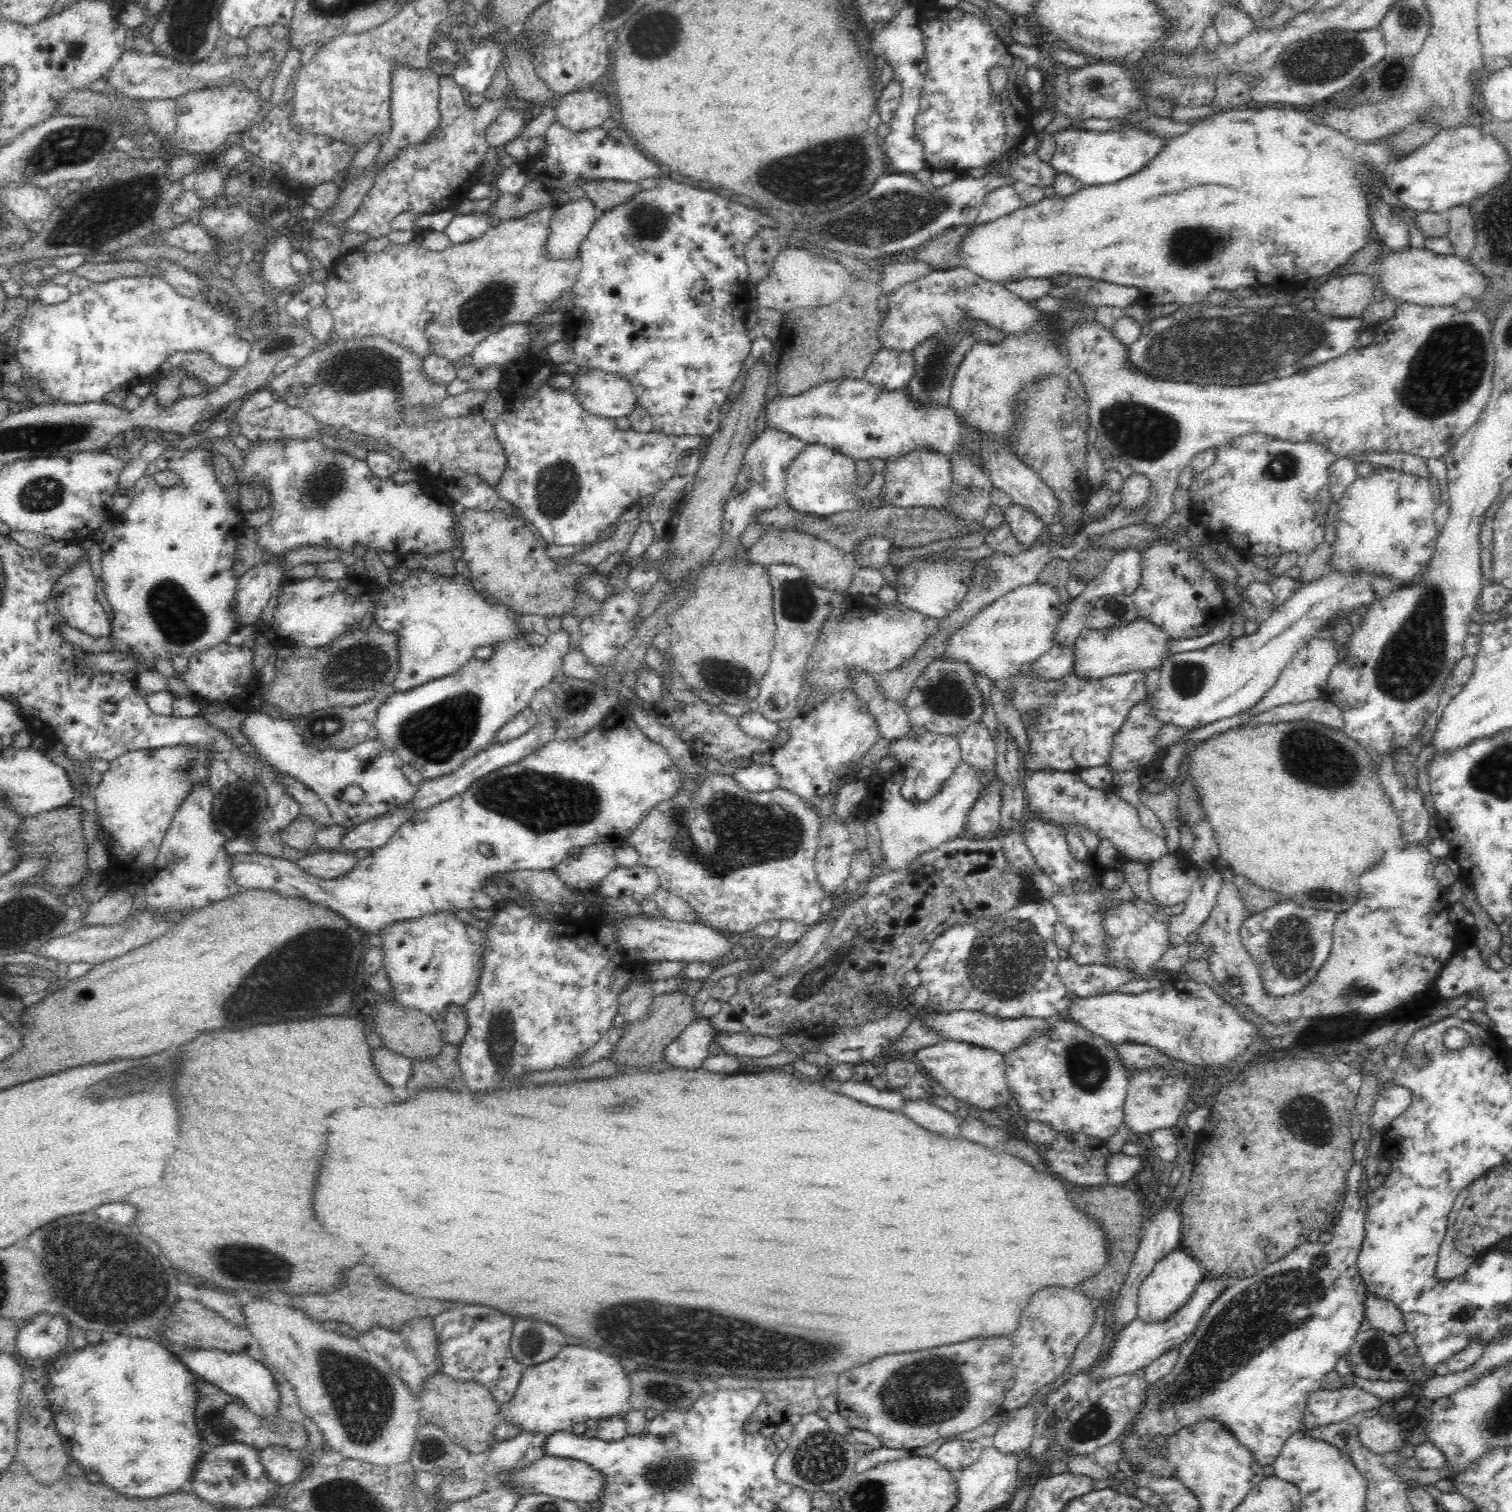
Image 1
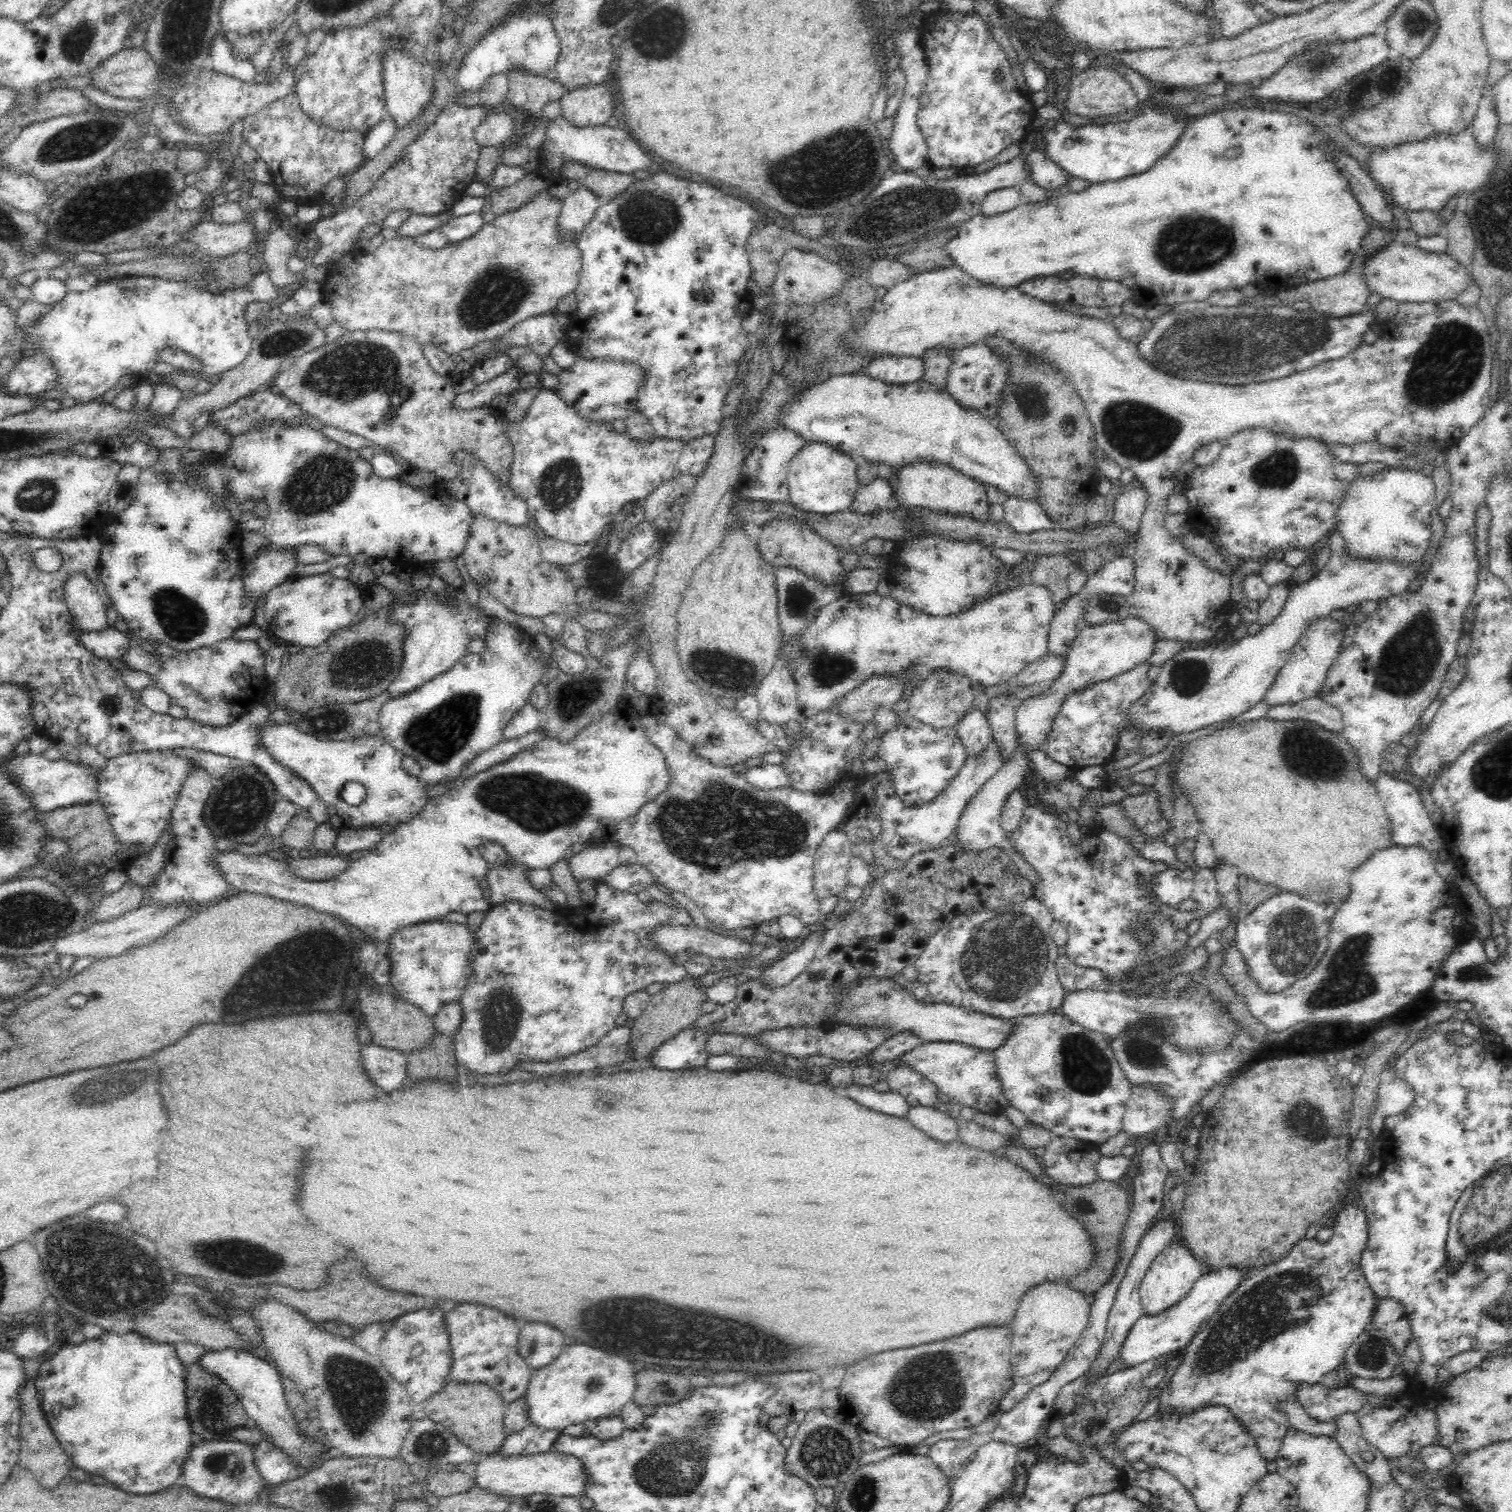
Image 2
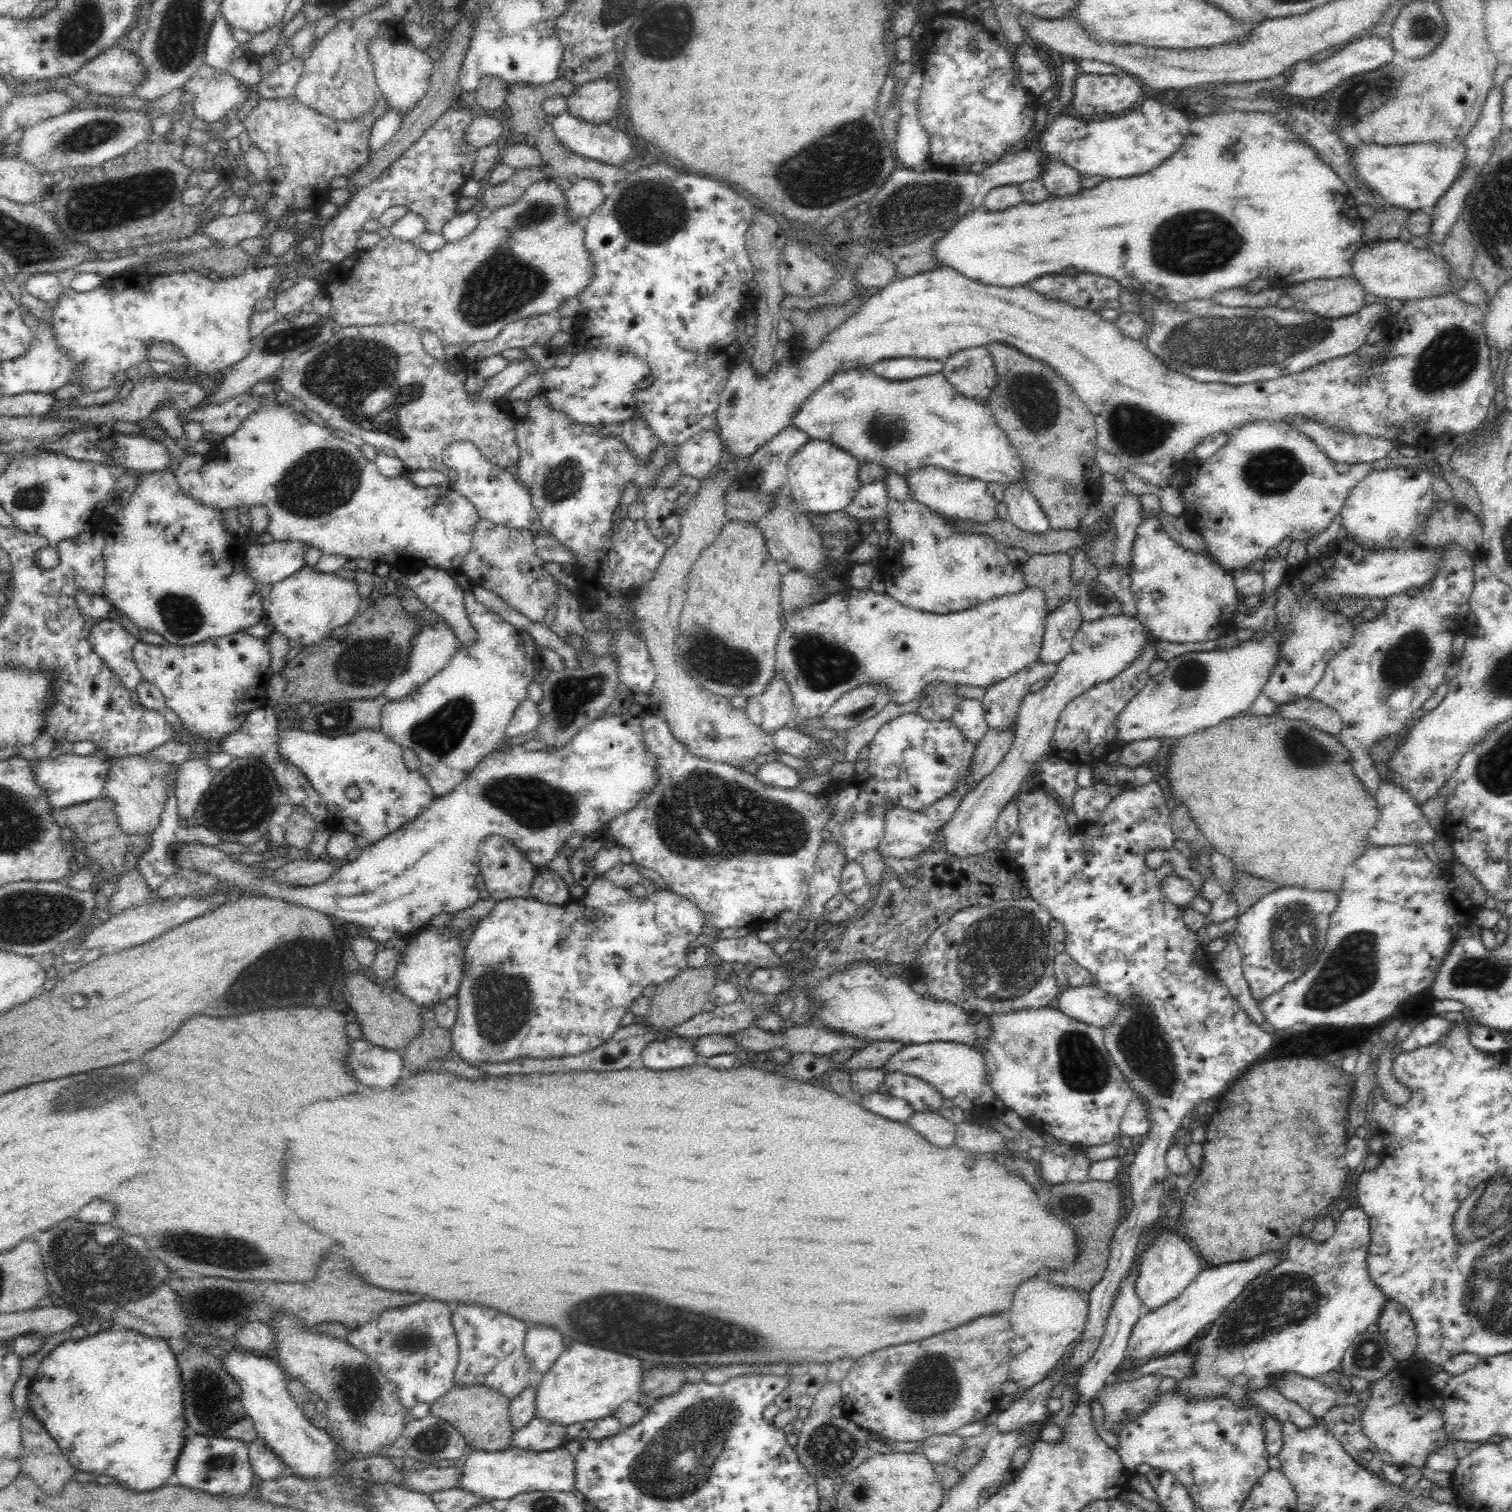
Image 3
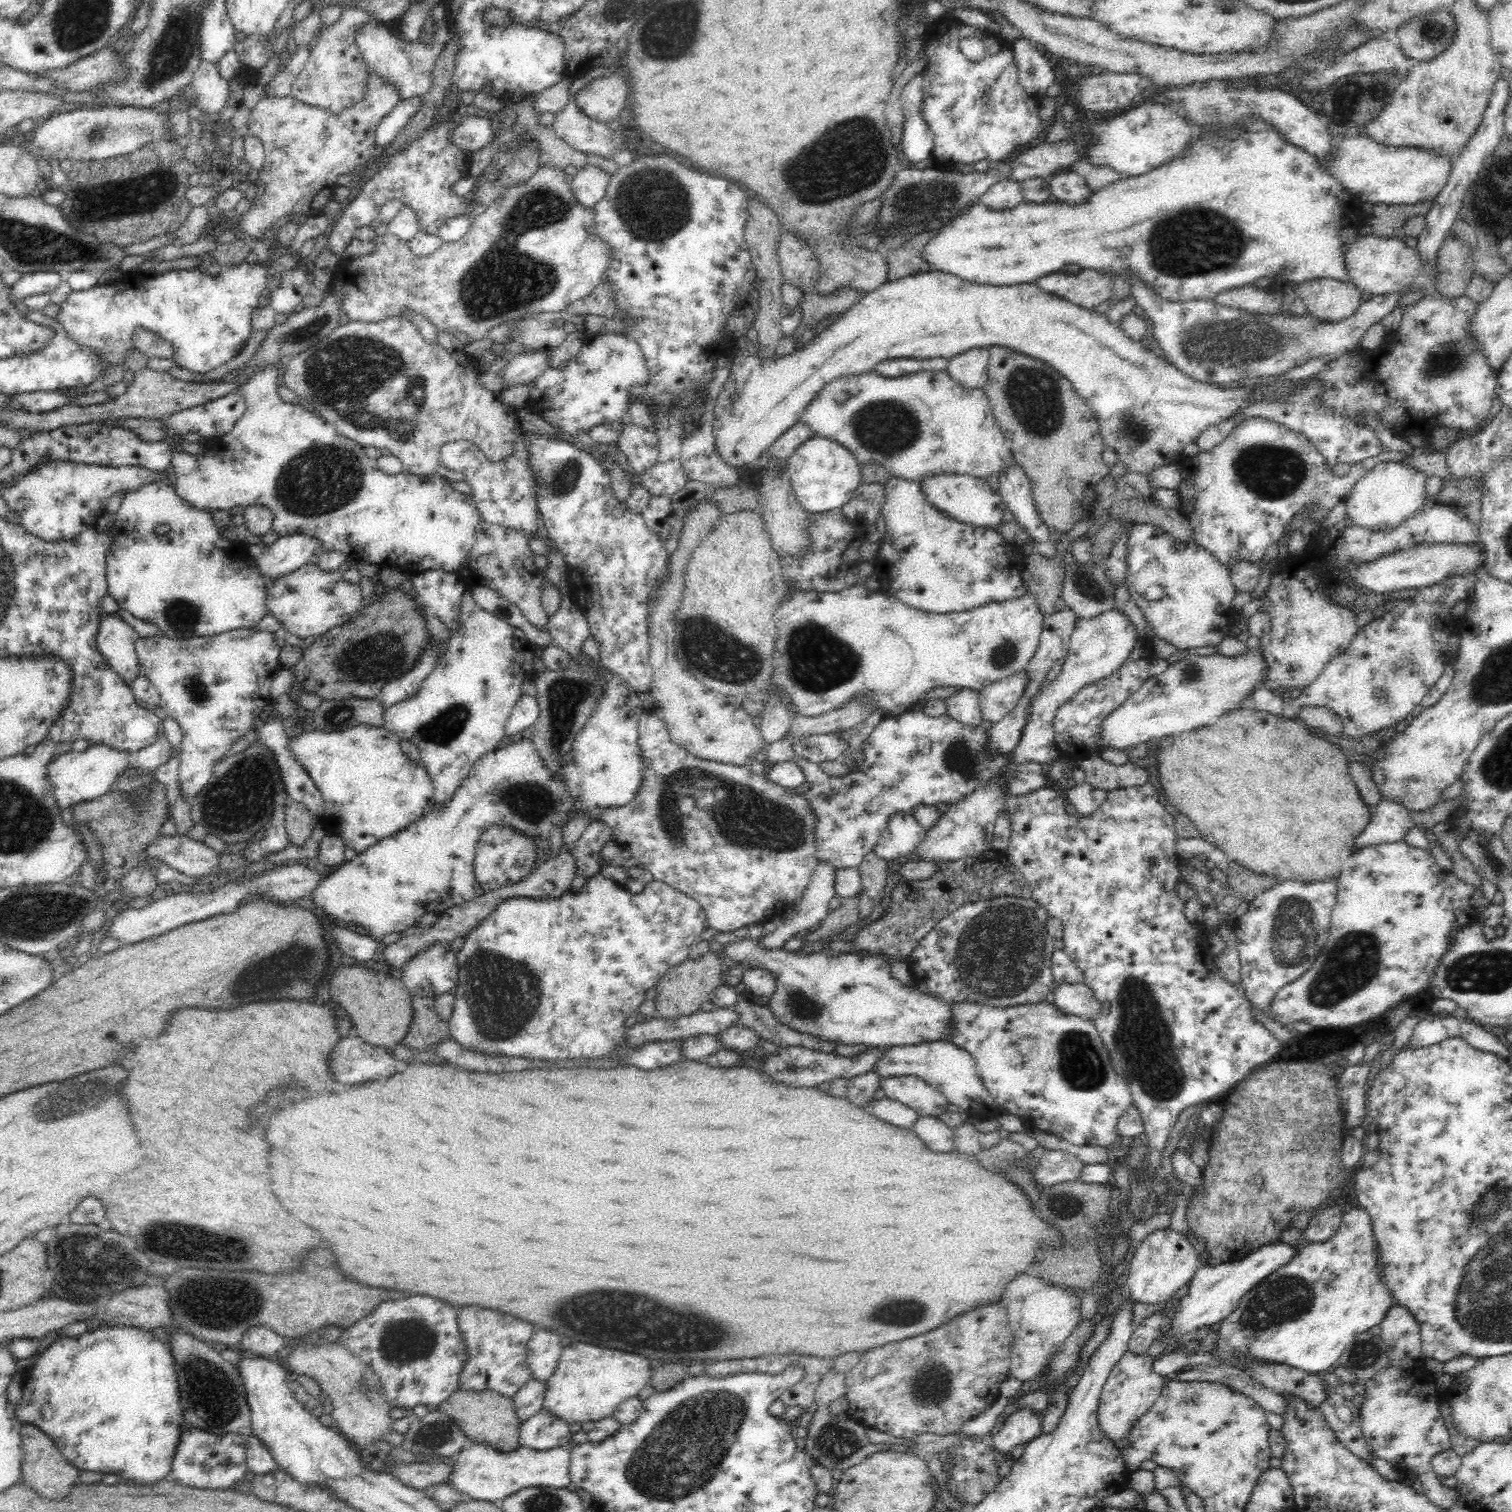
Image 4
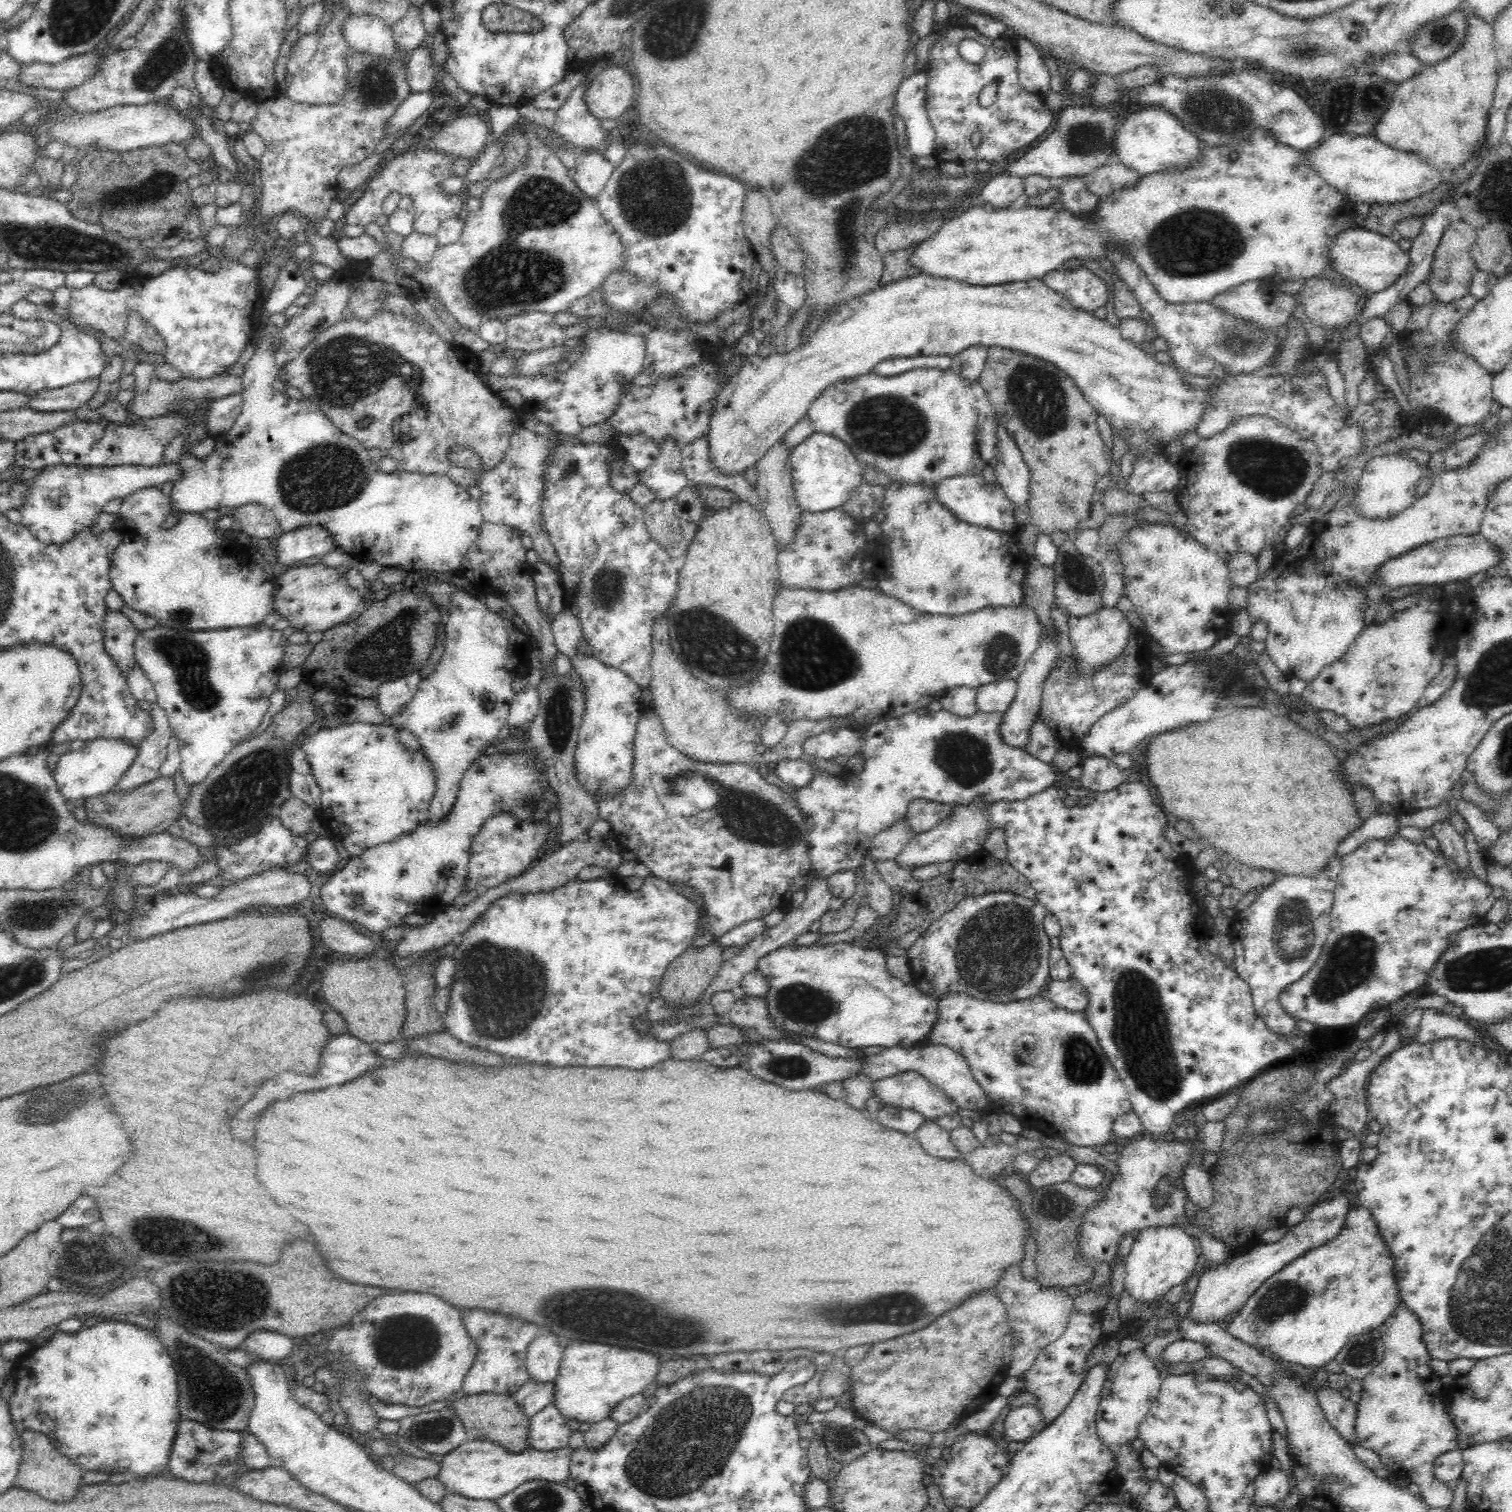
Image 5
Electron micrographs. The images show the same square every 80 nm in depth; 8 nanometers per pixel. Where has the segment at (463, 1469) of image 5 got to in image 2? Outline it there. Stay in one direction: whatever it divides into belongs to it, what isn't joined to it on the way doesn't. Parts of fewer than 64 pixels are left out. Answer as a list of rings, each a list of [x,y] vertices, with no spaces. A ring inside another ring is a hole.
[[[554,1450],[539,1455],[502,1457],[502,1455],[488,1457],[477,1466],[475,1486],[488,1489],[500,1496],[528,1496],[533,1494],[551,1494],[561,1497],[580,1499],[586,1495],[586,1485],[589,1476],[585,1468],[572,1455],[557,1453]]]

